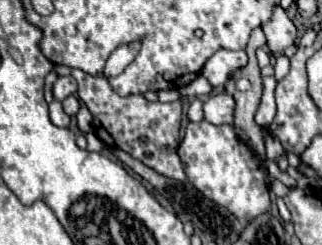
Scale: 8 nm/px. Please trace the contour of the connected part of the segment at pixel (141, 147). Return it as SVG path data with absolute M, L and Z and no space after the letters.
M55 66L57 74L71 74L79 82L79 100L85 102L89 112L93 114L93 132L111 148L119 148L129 152L133 158L141 160L145 166L157 170L163 176L185 180L183 164L177 156L179 148L179 128L183 114L183 100L175 100L169 104L147 102L141 94L121 98L113 92L105 76L91 76L83 70Z

